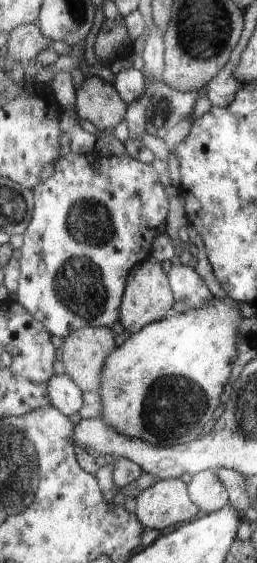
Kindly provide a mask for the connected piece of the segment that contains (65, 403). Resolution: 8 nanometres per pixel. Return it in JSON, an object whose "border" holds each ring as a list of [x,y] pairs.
{"border":[[[67,373],[57,375],[53,379],[49,392],[53,406],[61,409],[67,416],[81,413],[86,405],[85,393]]]}

